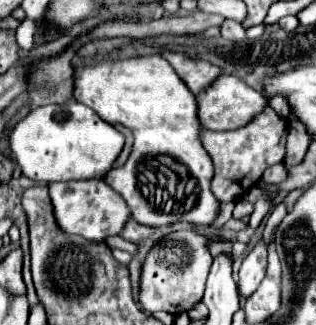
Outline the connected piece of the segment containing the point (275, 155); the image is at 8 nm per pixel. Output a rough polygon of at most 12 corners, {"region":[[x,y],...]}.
{"region":[[271,107],[247,127],[203,131],[213,195],[243,197],[283,163],[289,123]]}

